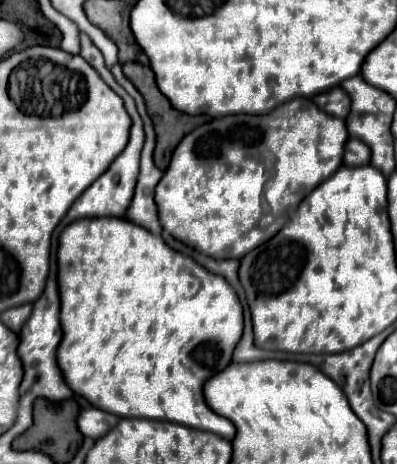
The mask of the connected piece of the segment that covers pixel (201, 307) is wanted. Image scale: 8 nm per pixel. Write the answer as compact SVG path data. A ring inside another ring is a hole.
M81 218L71 222L59 236L59 250L57 250L57 264L59 264L59 290L61 290L61 326L63 326L63 340L57 350L57 360L61 366L61 372L65 376L65 382L69 388L81 396L85 396L95 408L119 414L121 418L149 418L149 420L169 420L183 426L193 426L197 430L215 432L225 438L233 438L235 426L229 422L229 418L221 418L215 414L205 398L203 398L203 384L225 370L231 364L233 350L243 334L243 306L235 292L235 288L219 274L209 272L201 264L197 264L191 256L171 250L163 238L157 238L157 234L149 234L149 230L141 230L135 222L129 222L127 218Z

